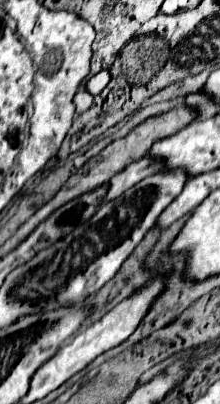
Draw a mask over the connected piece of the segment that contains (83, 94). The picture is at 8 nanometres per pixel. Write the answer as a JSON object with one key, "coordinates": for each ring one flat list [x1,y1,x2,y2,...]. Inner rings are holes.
{"coordinates":[[84,85,78,87,78,93,74,95,74,103,76,103,76,113,78,113,78,115,90,109,90,105,92,105,92,95,84,89]]}

